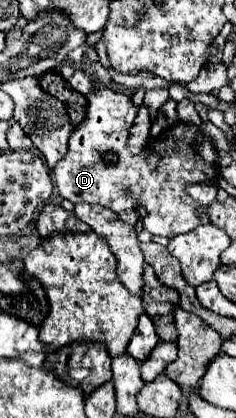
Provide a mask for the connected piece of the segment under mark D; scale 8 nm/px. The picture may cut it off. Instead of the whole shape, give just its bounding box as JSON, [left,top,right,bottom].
[54,82,216,238]

